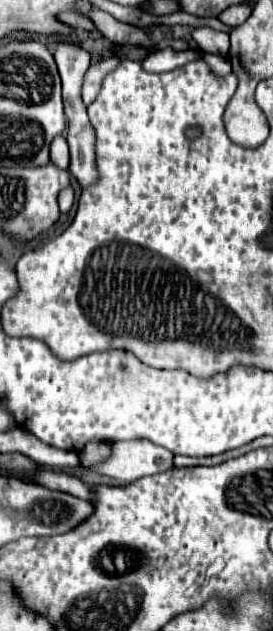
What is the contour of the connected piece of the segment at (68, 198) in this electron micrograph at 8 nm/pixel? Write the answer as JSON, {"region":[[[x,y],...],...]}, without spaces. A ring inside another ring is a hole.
{"region":[[[71,185],[63,190],[63,197],[58,197],[58,204],[61,213],[68,213],[75,201],[74,190]]]}

